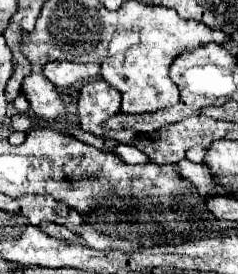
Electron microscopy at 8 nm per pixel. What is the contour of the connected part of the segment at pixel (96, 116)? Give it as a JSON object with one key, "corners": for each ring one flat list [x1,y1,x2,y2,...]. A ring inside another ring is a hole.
{"corners":[[91,81,79,93,81,129,103,139,113,139,133,145,137,133,133,129,113,131,103,127,103,121,117,115,121,107,121,93,105,81]]}

